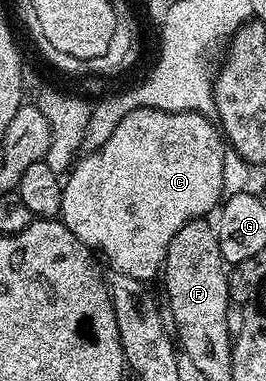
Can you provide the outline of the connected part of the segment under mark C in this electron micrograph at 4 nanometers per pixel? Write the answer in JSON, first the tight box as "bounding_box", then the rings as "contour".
{"bounding_box":[59,108,225,282],"contour":[[[138,108],[127,114],[100,148],[84,155],[66,173],[59,211],[63,225],[104,261],[107,259],[114,271],[144,282],[151,282],[154,276],[156,279],[163,271],[173,234],[189,221],[206,217],[206,212],[214,213],[224,199],[225,140],[220,129],[207,120],[210,119],[202,112],[166,112],[156,108]]]}

